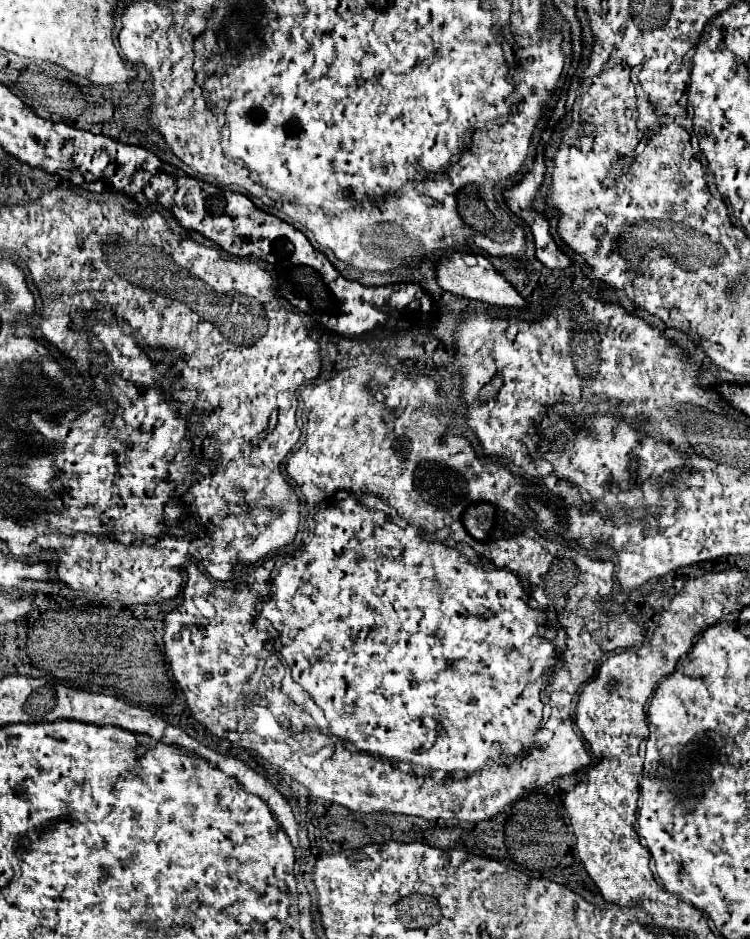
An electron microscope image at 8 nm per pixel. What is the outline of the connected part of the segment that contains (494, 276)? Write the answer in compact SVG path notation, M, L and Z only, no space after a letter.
M453 253L451 257L439 259L437 281L445 291L467 297L467 299L483 301L483 303L489 303L495 307L529 309L529 303L525 301L525 297L503 275L499 275L499 271L495 271L495 267L489 263L487 257L483 257L479 253Z

